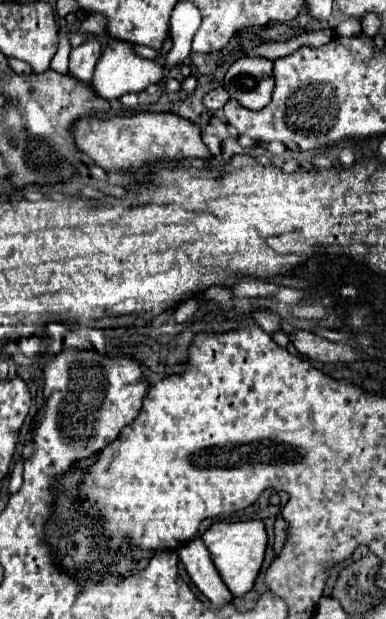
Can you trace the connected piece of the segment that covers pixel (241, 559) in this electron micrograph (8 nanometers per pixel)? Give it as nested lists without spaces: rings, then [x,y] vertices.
[[[218,521],[202,535],[202,541],[208,545],[208,549],[212,553],[212,561],[216,565],[222,581],[228,585],[230,593],[234,597],[242,597],[248,591],[252,591],[254,581],[260,573],[264,553],[266,553],[266,543],[268,543],[264,523],[262,521],[236,521],[236,523]]]

